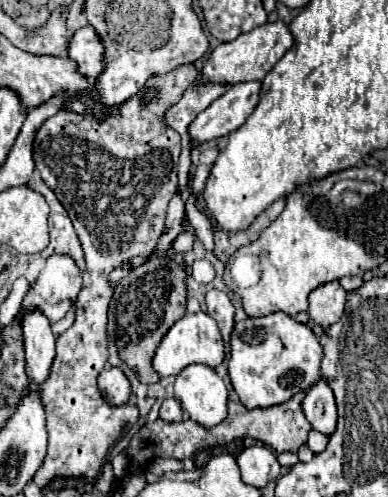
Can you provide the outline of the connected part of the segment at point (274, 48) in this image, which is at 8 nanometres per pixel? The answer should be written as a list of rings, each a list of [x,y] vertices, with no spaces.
[[[267,22],[259,28],[253,28],[247,34],[241,34],[233,42],[223,42],[219,44],[203,64],[203,72],[199,76],[201,84],[217,82],[217,84],[239,84],[239,82],[249,82],[249,80],[263,80],[263,76],[279,62],[279,58],[291,48],[293,36],[287,28],[285,22]]]

